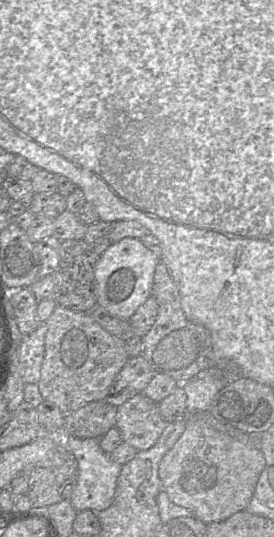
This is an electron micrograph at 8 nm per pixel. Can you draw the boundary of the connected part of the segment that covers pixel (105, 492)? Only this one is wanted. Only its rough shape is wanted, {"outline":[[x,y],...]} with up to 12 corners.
{"outline":[[59,437],[78,462],[70,499],[97,513],[114,499],[122,465],[99,438]]}

